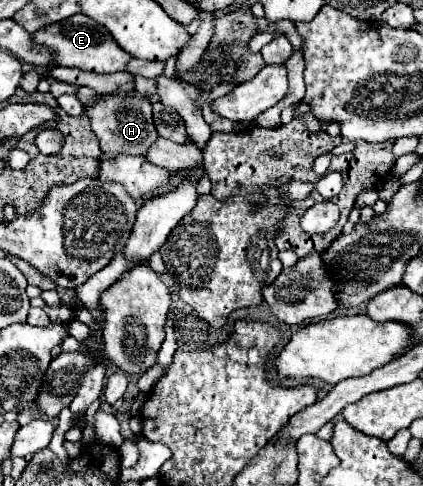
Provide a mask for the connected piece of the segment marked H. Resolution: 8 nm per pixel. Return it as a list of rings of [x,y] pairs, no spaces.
[[[116,90],[112,94],[100,96],[94,104],[86,106],[84,112],[90,118],[94,134],[100,140],[102,152],[106,152],[108,156],[116,156],[116,154],[142,156],[150,148],[150,144],[158,138],[158,132],[152,122],[152,104],[136,90],[132,92]]]

